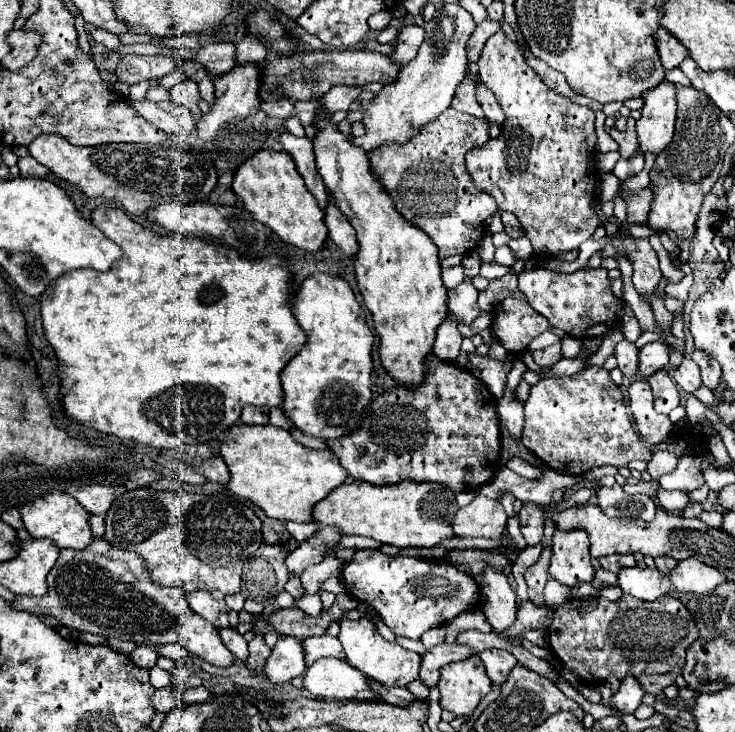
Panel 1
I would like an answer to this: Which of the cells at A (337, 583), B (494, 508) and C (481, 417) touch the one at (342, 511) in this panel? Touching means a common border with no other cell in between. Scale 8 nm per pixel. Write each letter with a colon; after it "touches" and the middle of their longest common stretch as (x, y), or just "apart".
A: apart
B: touches (450, 521)
C: touches (403, 481)

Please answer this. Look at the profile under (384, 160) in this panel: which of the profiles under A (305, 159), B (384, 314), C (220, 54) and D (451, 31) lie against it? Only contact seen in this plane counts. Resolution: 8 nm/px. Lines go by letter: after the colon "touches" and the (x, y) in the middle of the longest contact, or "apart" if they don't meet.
A: apart
B: touches (399, 211)
C: apart
D: touches (413, 137)

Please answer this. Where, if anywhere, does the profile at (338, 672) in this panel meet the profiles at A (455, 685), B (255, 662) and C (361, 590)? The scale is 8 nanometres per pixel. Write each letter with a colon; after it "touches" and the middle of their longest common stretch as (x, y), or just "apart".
A: apart
B: apart
C: apart

